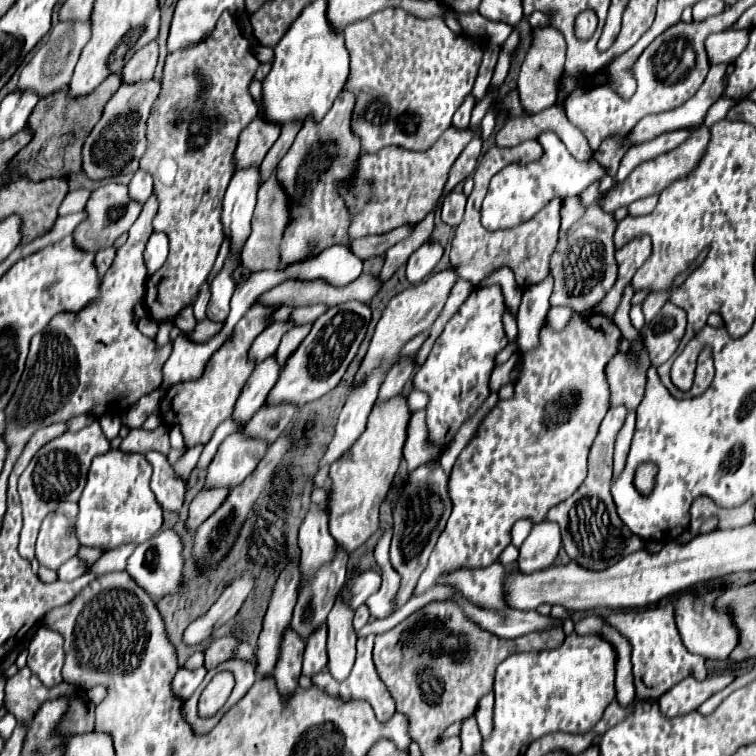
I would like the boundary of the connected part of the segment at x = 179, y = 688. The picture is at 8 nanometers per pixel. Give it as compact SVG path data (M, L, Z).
M179 667L179 671L177 671L175 677L173 677L173 683L171 683L171 685L173 685L173 693L175 693L181 701L187 701L187 699L195 693L195 689L199 687L199 683L203 681L205 673L207 673L205 667L195 669L195 671L189 671L189 669Z

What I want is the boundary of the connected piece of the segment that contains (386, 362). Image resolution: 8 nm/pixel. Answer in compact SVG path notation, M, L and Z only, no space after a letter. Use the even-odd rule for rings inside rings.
M449 269L449 271L441 271L437 273L435 277L431 277L429 281L423 281L419 285L413 285L401 293L397 293L385 307L379 323L377 323L377 329L375 329L375 335L371 339L371 345L369 345L369 351L355 375L355 383L359 383L361 379L365 379L367 375L371 375L371 371L375 369L381 369L381 371L389 371L391 365L393 365L393 359L395 355L403 349L403 345L413 339L417 333L423 333L431 327L431 323L437 319L437 315L441 313L445 301L447 301L447 295L453 287L457 279L457 273L455 269Z

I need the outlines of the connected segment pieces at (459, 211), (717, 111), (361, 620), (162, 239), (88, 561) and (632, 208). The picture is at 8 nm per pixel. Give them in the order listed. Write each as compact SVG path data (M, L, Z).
M455 191L455 195L447 195L443 199L443 205L441 205L441 219L443 223L455 227L461 223L463 219L463 211L465 211L465 195L461 191Z
M719 97L713 105L711 105L711 109L707 111L707 115L705 115L705 121L703 121L703 125L701 127L713 127L715 123L719 123L725 115L727 115L727 111L729 111L729 107L733 107L735 105L735 101L733 99L729 99L729 97Z
M361 605L357 611L355 611L355 617L353 617L353 627L355 631L359 631L367 621L369 621L371 613L369 613L369 607L367 605Z
M153 233L145 245L145 265L149 275L155 273L167 259L167 251L169 251L169 243L167 243L167 235L165 233Z
M81 546L77 552L77 557L81 559L87 566L87 569L93 565L93 563L104 553L102 549L99 548L89 548L86 546Z
M657 195L643 197L629 205L629 215L647 215L651 209L655 209L655 205L657 205Z

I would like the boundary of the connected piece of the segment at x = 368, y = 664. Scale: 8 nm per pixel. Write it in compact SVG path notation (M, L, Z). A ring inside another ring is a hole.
M367 635L367 637L359 637L359 641L357 641L357 659L355 659L355 667L353 667L353 671L351 671L351 675L343 681L343 683L337 683L331 675L329 675L329 671L325 669L325 671L321 671L321 675L315 675L313 677L313 685L317 685L319 689L323 689L325 693L329 693L329 695L335 695L335 697L339 697L339 699L365 699L365 701L369 701L371 703L371 707L373 707L373 711L375 711L375 717L377 717L377 721L389 721L391 719L391 715L395 713L395 699L391 697L391 693L389 693L389 689L385 687L385 683L379 679L379 673L377 673L377 669L375 669L375 665L373 665L373 641L375 641L375 635Z

